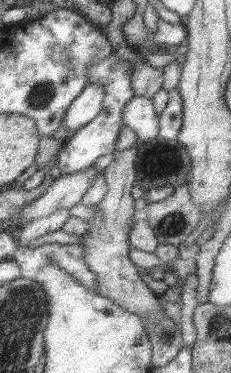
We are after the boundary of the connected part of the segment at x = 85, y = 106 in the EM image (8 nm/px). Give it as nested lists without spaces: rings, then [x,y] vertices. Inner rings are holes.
[[[93,83],[85,86],[85,90],[77,96],[71,108],[65,113],[63,128],[68,130],[69,137],[97,118],[97,115],[104,109],[106,94],[107,90],[101,84]]]

